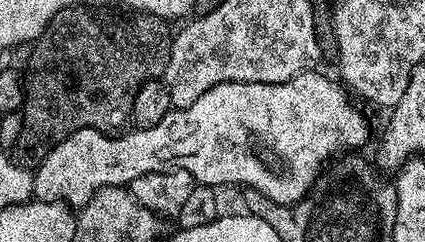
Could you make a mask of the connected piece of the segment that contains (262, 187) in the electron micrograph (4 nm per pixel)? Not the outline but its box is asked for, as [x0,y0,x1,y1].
[32,72,368,207]

